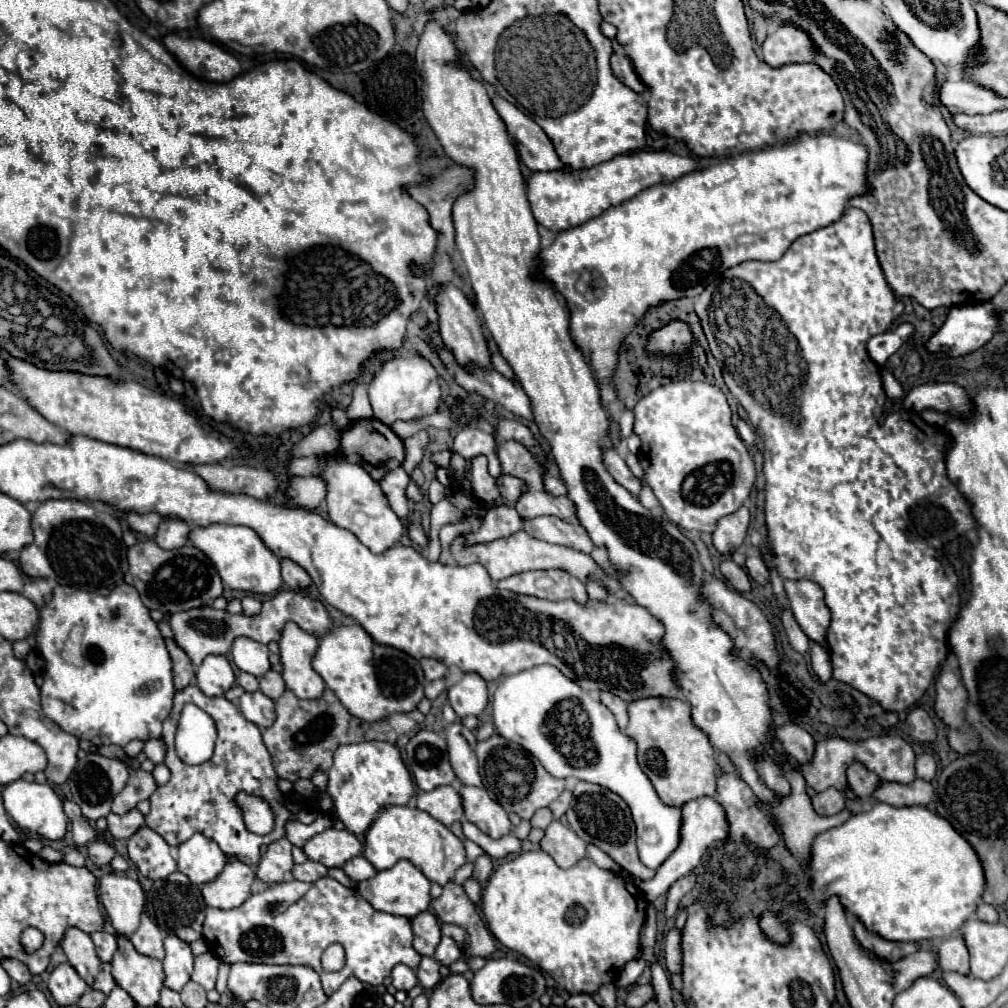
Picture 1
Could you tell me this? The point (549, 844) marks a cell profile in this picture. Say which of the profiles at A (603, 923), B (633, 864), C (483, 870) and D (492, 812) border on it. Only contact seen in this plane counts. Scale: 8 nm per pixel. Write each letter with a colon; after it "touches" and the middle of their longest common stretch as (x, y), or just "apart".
A: touches (557, 864)
B: touches (575, 832)
C: apart
D: apart

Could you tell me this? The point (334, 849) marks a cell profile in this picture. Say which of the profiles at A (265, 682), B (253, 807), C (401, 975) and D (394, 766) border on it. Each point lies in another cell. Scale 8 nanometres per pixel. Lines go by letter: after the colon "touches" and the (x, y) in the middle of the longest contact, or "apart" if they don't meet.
A: apart
B: apart
C: apart
D: touches (350, 831)

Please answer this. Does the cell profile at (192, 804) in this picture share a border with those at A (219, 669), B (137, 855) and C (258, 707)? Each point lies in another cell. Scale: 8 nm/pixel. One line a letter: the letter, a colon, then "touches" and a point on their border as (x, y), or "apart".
A: touches (207, 694)
B: touches (160, 836)
C: touches (247, 718)

